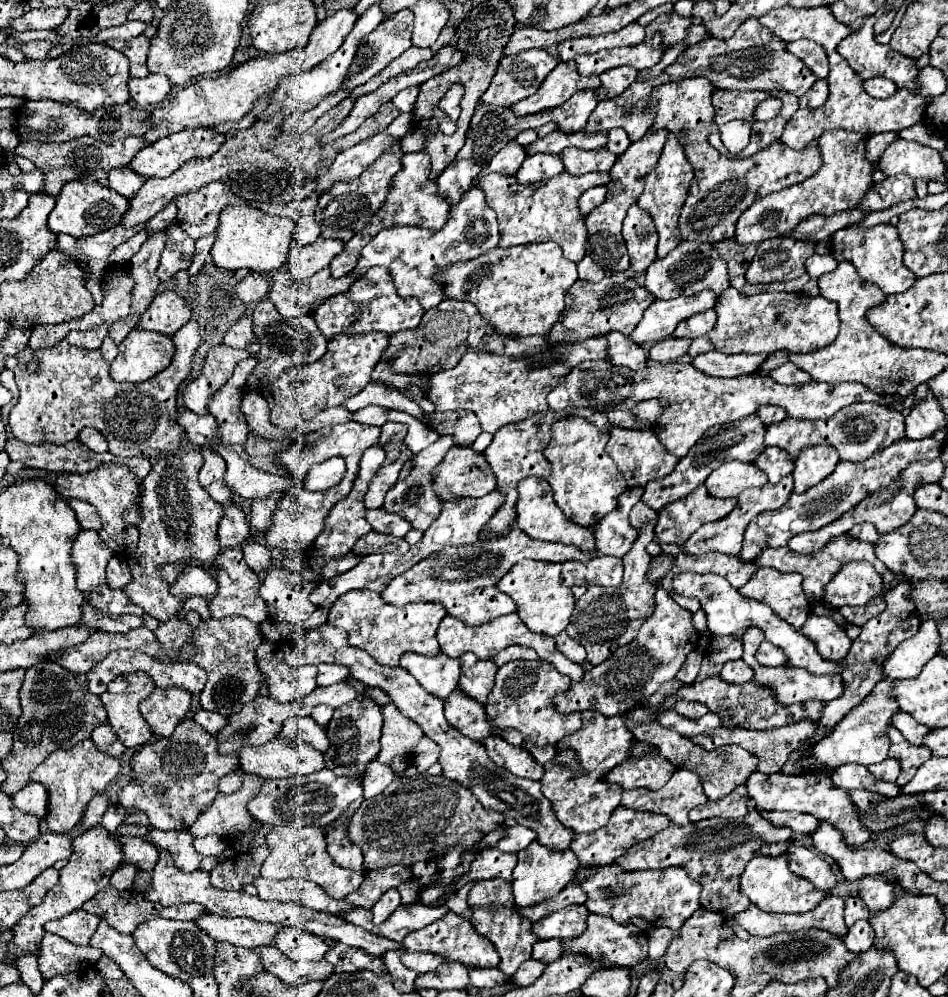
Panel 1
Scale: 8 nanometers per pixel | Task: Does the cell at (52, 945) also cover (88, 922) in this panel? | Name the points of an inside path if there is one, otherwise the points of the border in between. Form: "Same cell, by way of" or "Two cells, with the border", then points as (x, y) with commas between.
Two cells, with the border (45, 932), (51, 932), (52, 934), (61, 936), (62, 938), (68, 940), (68, 942), (72, 942), (72, 944), (77, 944), (80, 946), (89, 945)

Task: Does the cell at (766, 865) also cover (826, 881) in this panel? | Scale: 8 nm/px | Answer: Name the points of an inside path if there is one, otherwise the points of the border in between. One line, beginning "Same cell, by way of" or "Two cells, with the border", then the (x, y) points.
Two cells, with the border (757, 853), (768, 856), (788, 853), (790, 870), (794, 874), (809, 880), (816, 890), (827, 895)

